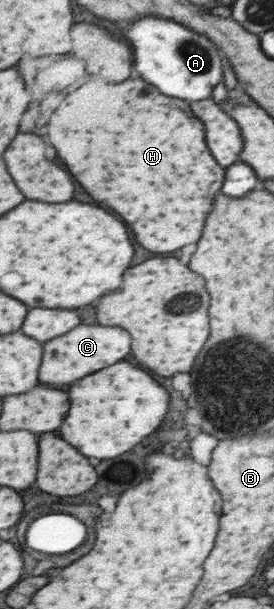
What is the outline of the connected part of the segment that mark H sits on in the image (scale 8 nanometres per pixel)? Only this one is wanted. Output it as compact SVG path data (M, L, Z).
M141 78L117 86L93 80L61 102L47 124L47 136L77 182L93 200L113 208L143 248L151 252L175 252L201 238L205 218L213 210L213 198L223 184L225 170L209 154L203 126L187 102L161 94Z

